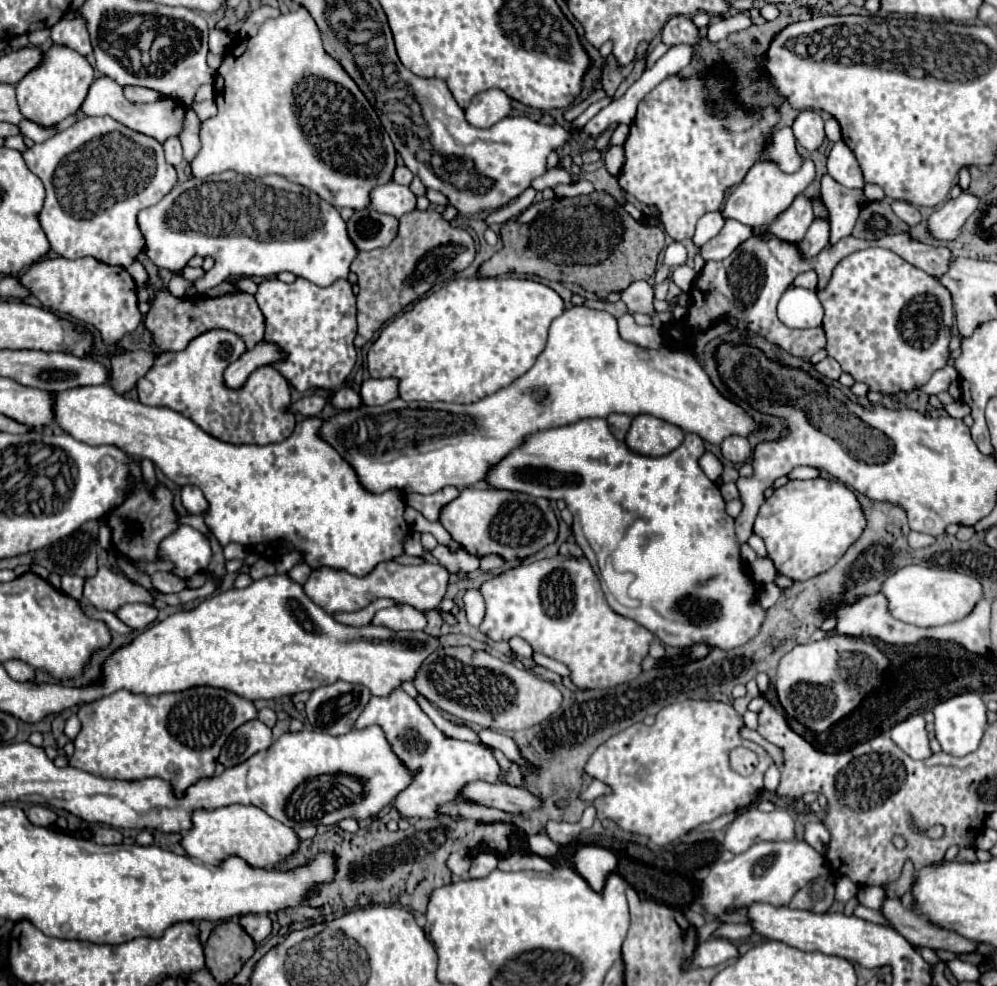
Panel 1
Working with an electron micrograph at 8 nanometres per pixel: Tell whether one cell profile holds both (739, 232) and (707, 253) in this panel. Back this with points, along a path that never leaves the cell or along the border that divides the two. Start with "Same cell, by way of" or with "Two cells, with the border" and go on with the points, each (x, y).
Same cell, by way of (722, 251)

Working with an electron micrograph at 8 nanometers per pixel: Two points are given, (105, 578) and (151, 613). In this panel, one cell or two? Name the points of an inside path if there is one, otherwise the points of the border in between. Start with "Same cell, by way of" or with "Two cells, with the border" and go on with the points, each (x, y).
Two cells, with the border (114, 613), (120, 607), (123, 607), (128, 603), (147, 603), (148, 605), (154, 605)

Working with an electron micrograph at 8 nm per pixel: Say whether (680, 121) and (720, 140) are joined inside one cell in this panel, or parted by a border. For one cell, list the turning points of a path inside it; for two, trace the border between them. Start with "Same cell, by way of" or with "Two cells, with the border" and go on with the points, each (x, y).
Same cell, by way of (695, 112), (715, 133)

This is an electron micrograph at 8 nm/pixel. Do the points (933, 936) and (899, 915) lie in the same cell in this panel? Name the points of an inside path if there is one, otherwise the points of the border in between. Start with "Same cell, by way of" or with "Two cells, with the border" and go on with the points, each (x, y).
Same cell, by way of (916, 922)

